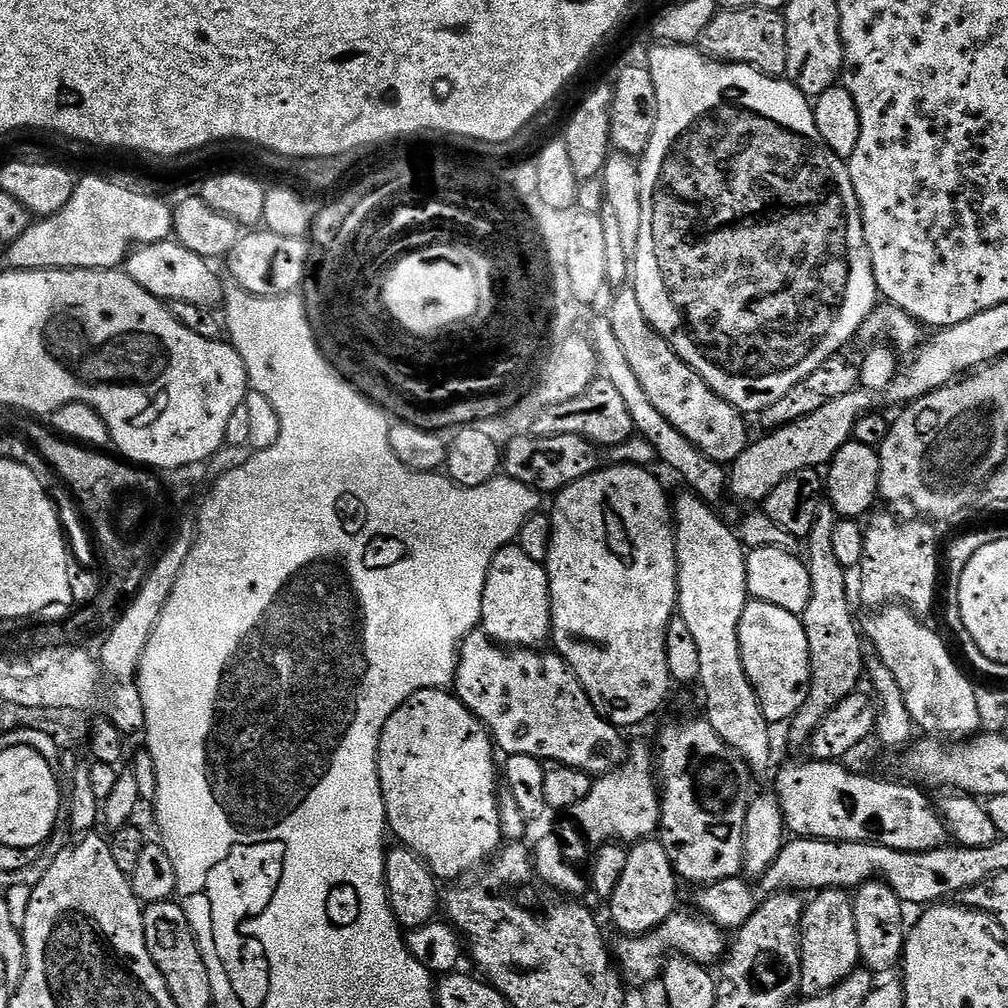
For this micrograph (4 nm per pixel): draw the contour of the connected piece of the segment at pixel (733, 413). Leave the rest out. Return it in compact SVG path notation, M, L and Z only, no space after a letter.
M628 286L615 293L612 312L607 313L614 335L622 346L634 375L642 390L650 398L650 403L662 413L662 418L702 450L711 460L719 464L731 465L733 460L746 450L750 443L745 413L739 412L730 402L726 402L687 364L650 326L642 306L638 302L635 287Z

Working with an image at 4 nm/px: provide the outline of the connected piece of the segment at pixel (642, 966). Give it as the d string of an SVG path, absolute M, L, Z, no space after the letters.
M677 910L673 912L666 922L662 922L652 932L646 932L642 936L629 936L621 939L620 960L624 963L623 971L629 972L632 976L637 976L640 980L652 980L661 975L666 961L673 954L680 953L691 956L692 959L705 966L712 966L712 963L723 954L724 948L729 947L730 940L725 929L719 928L713 920L701 914L699 911L683 912Z

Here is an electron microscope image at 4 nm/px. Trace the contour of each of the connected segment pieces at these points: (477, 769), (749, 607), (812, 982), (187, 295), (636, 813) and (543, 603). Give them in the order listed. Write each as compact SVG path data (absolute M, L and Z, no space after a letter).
M423 688L418 690L405 704L398 706L394 714L386 722L386 726L380 732L380 754L378 763L380 766L380 785L384 795L384 805L388 815L387 827L397 836L399 843L408 848L414 854L418 854L432 871L437 881L456 882L465 874L479 869L485 862L491 861L499 853L502 847L502 826L500 825L500 792L496 788L498 784L498 756L494 751L492 737L489 736L484 723L470 711L451 691L443 688Z
M749 599L742 610L738 642L742 650L742 666L746 670L746 678L750 678L750 686L769 725L783 725L791 721L802 702L806 702L812 677L810 646L803 619L795 612L782 610L782 606Z
M826 888L815 893L813 900L804 905L804 917L800 923L800 937L804 951L804 968L798 977L798 992L801 997L820 996L838 986L861 963L858 950L858 926L854 924L852 896L843 888Z
M172 238L137 246L128 253L126 261L128 276L150 295L165 302L181 300L205 306L219 305L226 291L212 268L215 267L204 257L194 254L194 250L186 250L186 246L176 243Z
M640 744L627 753L619 768L605 772L593 783L590 794L582 798L574 809L576 820L582 831L588 835L592 846L599 846L612 841L639 842L651 837L660 826L661 789L658 776L654 771L654 752Z
M513 542L507 544L502 550L498 550L498 554L494 554L494 562L490 562L490 570L486 574L486 586L482 590L482 614L480 615L480 624L482 625L482 631L495 640L497 644L501 646L507 646L510 648L534 648L539 649L541 646L549 643L552 635L552 599L550 598L550 586L548 585L548 569L544 564L534 562L534 558L529 558L526 554L526 550L522 550L519 543Z

